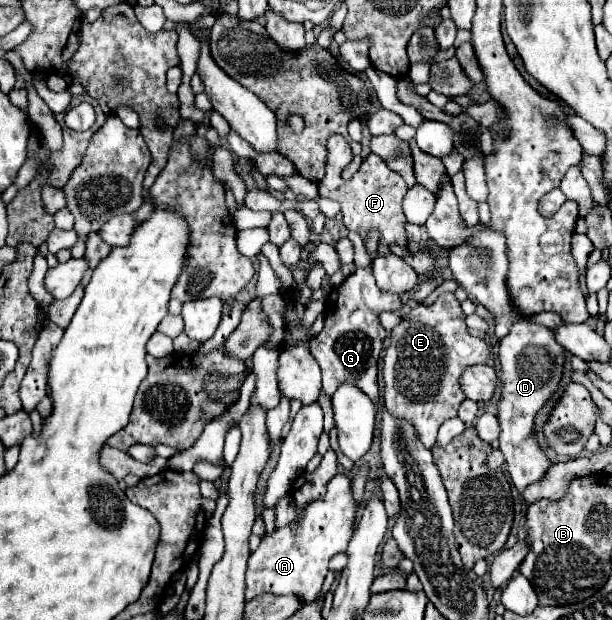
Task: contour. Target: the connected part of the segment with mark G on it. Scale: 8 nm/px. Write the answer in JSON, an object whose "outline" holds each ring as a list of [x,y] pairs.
{"outline":[[[357,268],[355,274],[345,278],[345,282],[337,290],[337,296],[333,296],[331,292],[327,298],[325,330],[311,342],[311,354],[315,356],[323,372],[323,390],[335,392],[341,382],[351,382],[371,398],[375,408],[379,408],[377,362],[385,340],[385,328],[379,322],[379,314],[401,310],[407,304],[409,296],[397,296],[379,290],[373,272],[363,268]]]}

